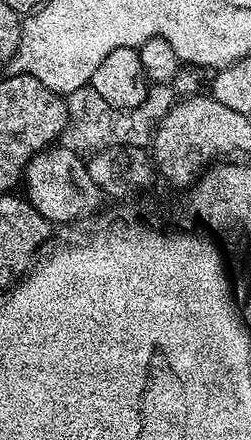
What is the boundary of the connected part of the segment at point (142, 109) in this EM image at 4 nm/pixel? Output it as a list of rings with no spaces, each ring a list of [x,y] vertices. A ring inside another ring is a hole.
[[[191,66],[179,70],[175,84],[154,84],[146,92],[146,99],[132,110],[114,108],[107,104],[91,86],[81,86],[75,92],[68,94],[66,99],[66,128],[62,130],[59,145],[83,156],[89,156],[96,151],[107,150],[110,147],[128,146],[130,149],[143,149],[153,141],[153,133],[166,115],[177,96],[174,88],[180,94],[197,95],[202,84],[210,84],[217,74],[215,66]]]

